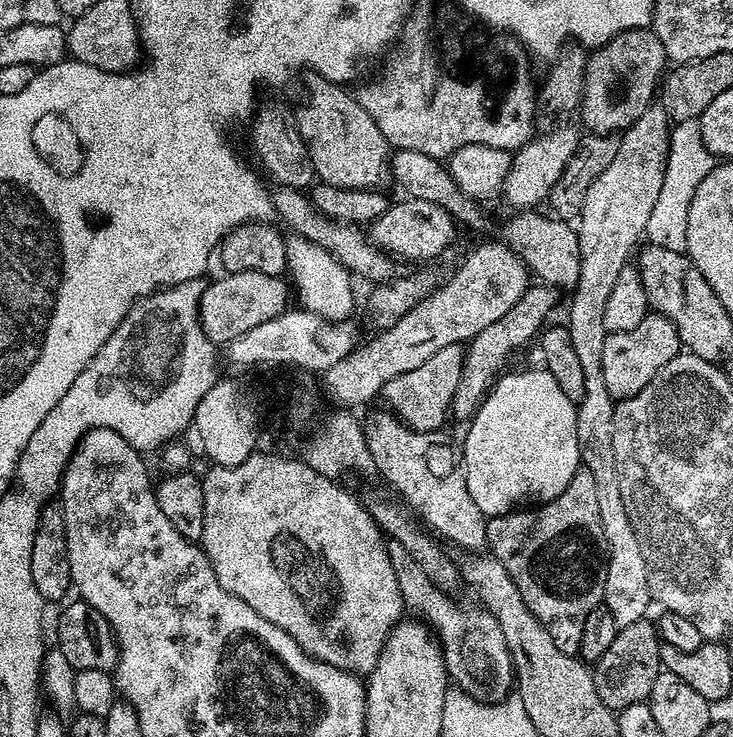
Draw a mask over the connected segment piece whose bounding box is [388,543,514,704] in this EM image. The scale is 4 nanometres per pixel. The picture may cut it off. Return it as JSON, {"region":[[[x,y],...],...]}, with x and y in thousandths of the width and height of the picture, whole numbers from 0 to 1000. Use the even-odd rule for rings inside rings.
{"region":[[[538,737],[529,738],[532,752],[532,768],[538,768],[538,784],[543,784],[543,801],[551,813],[551,824],[563,837],[572,839],[577,845],[589,853],[596,868],[600,870],[600,881],[606,883],[606,897],[615,927],[628,934],[636,942],[652,951],[664,955],[679,954],[696,944],[701,934],[701,908],[698,904],[698,883],[693,881],[690,860],[685,860],[685,849],[668,834],[653,818],[626,820],[621,807],[604,803],[587,784],[581,784],[581,777],[559,752],[554,752],[554,745]]]}

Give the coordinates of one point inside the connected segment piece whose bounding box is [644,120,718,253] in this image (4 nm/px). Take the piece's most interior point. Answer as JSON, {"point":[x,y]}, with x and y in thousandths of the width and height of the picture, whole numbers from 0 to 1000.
{"point":[939,220]}

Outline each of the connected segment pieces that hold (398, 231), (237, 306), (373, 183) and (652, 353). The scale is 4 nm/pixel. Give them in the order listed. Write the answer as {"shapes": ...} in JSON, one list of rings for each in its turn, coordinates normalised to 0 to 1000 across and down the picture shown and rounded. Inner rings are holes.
{"shapes":[[[[550,269],[531,275],[529,284],[505,304],[508,330],[524,338],[536,349],[554,347],[562,353],[589,353],[610,339],[622,320],[623,305],[602,278],[577,269]]],[[[312,369],[302,376],[280,389],[273,406],[273,441],[296,469],[310,469],[347,442],[385,427],[394,417],[396,385],[392,379],[356,369]]],[[[420,100],[415,114],[420,118],[420,132],[415,136],[409,152],[402,153],[404,175],[420,199],[426,216],[426,232],[441,248],[450,252],[469,255],[517,256],[518,250],[531,248],[532,244],[532,197],[529,189],[516,176],[516,166],[494,149],[490,134],[473,123],[473,118],[454,114],[443,103]]],[[[885,426],[865,442],[865,448],[831,450],[821,469],[821,513],[827,513],[827,529],[832,529],[836,543],[844,545],[870,535],[914,486],[930,475],[925,448],[914,431],[899,426]]]]}

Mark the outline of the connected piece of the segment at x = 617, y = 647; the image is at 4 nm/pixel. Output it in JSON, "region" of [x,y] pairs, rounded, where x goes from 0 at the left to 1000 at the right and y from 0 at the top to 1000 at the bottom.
{"region":[[[884,839],[859,844],[859,849],[842,856],[832,882],[827,882],[827,887],[821,887],[821,893],[812,896],[808,906],[816,947],[821,947],[821,953],[827,953],[829,961],[844,963],[883,951],[887,936],[892,936],[892,920],[898,920],[898,915],[903,910],[902,872],[894,845]]]}

